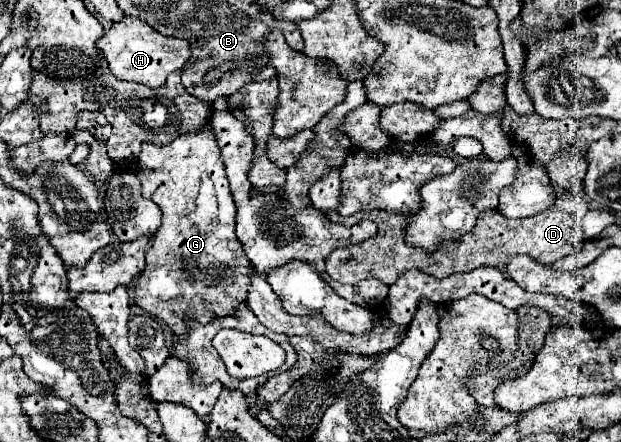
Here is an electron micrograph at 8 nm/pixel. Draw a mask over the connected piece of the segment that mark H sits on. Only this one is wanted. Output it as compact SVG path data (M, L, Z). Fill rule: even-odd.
M124 16L120 22L114 22L110 30L96 42L96 48L100 48L116 78L146 84L150 88L164 86L166 78L172 72L182 70L182 66L188 62L192 54L190 42L162 36L152 26L146 26L146 22L132 16Z

